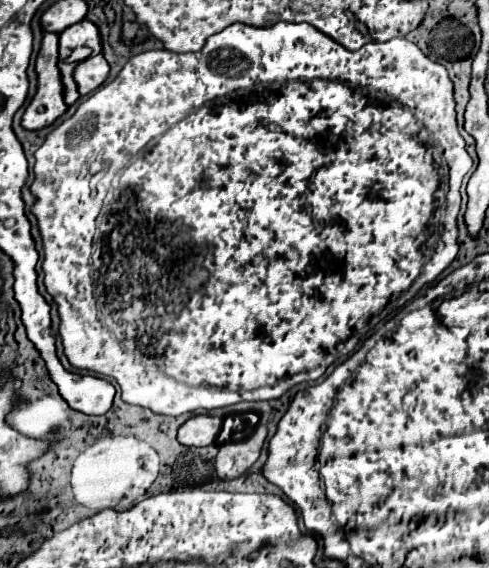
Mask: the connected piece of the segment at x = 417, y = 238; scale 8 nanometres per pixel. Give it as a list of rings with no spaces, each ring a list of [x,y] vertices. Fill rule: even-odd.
[[[233,23],[227,29],[223,29],[221,33],[209,37],[205,47],[197,53],[173,53],[167,49],[153,49],[153,51],[139,53],[127,61],[127,65],[121,69],[121,73],[111,83],[99,87],[89,99],[81,101],[77,111],[69,119],[65,119],[61,125],[57,125],[45,137],[43,145],[35,151],[35,169],[33,169],[35,181],[29,187],[35,197],[31,213],[37,217],[39,233],[43,239],[43,251],[45,251],[43,283],[45,283],[49,295],[53,297],[53,301],[57,303],[57,313],[59,313],[59,321],[61,321],[59,335],[61,335],[61,341],[65,347],[65,355],[67,355],[69,363],[77,369],[87,369],[87,371],[95,371],[99,375],[113,377],[123,391],[125,403],[149,407],[153,413],[161,413],[161,415],[183,415],[183,413],[193,413],[197,409],[211,411],[217,407],[233,407],[235,411],[232,414],[235,414],[237,411],[242,412],[242,409],[237,409],[239,403],[277,399],[277,397],[285,395],[297,383],[319,379],[327,371],[327,367],[333,365],[335,361],[347,359],[375,331],[377,317],[381,317],[383,309],[391,301],[395,301],[403,293],[407,293],[421,273],[423,273],[423,279],[417,283],[417,291],[423,285],[431,285],[453,263],[453,259],[457,257],[457,215],[459,215],[459,205],[461,205],[459,189],[461,189],[463,177],[471,169],[471,165],[473,165],[473,161],[466,151],[466,143],[457,131],[453,83],[447,75],[447,69],[443,69],[443,65],[427,59],[423,55],[423,51],[407,39],[399,37],[399,39],[391,39],[385,43],[373,41],[373,43],[363,45],[357,51],[347,51],[343,45],[339,45],[331,37],[319,33],[315,27],[311,27],[307,23],[275,23],[271,27],[253,27],[253,25],[245,25],[245,23]],[[443,159],[445,159],[445,195],[443,195]],[[105,198],[109,199],[111,203],[117,202],[117,207],[113,213],[109,213],[107,229],[101,229],[101,233],[97,229],[97,233],[95,233],[95,219],[99,215],[99,209],[103,207]],[[427,241],[429,241],[429,251],[419,251],[419,247],[423,249],[423,245]]]

